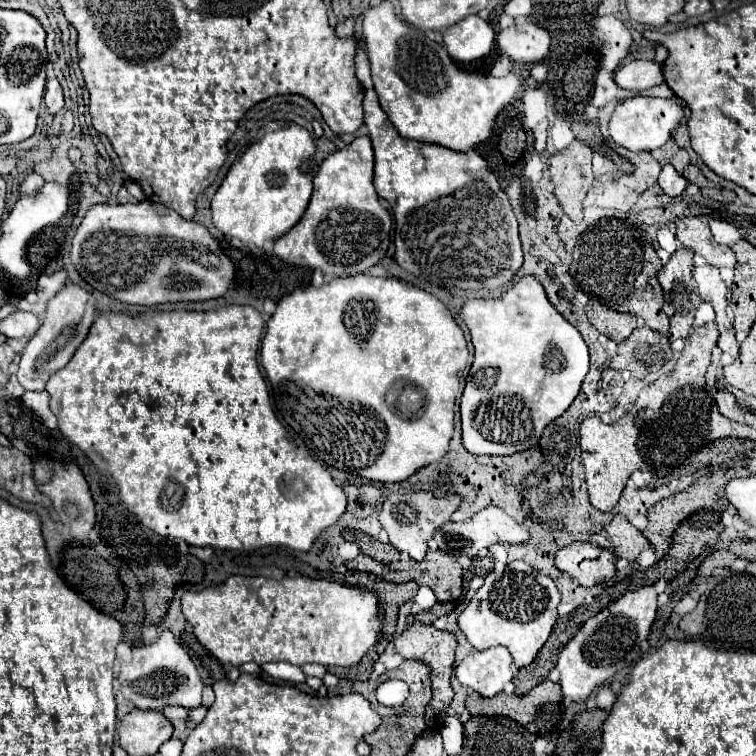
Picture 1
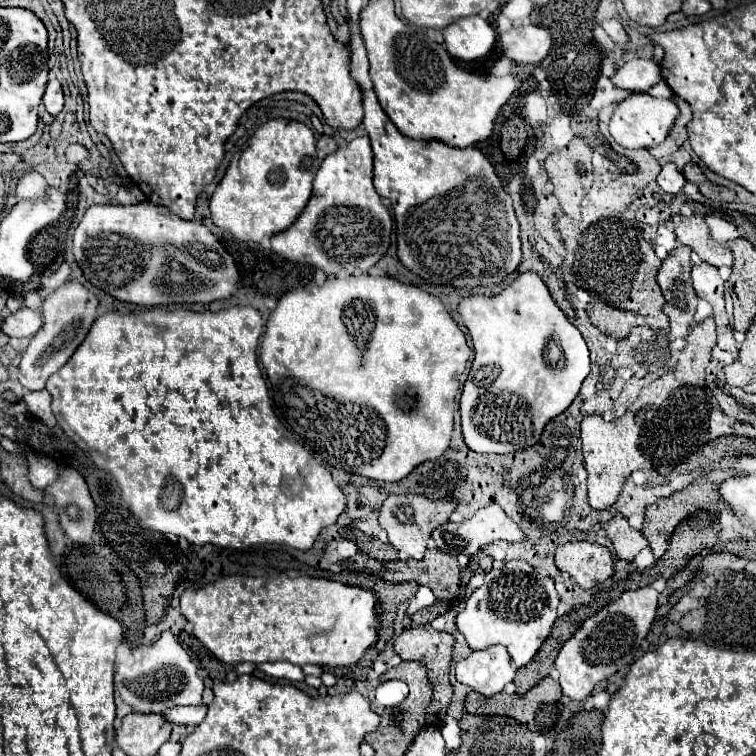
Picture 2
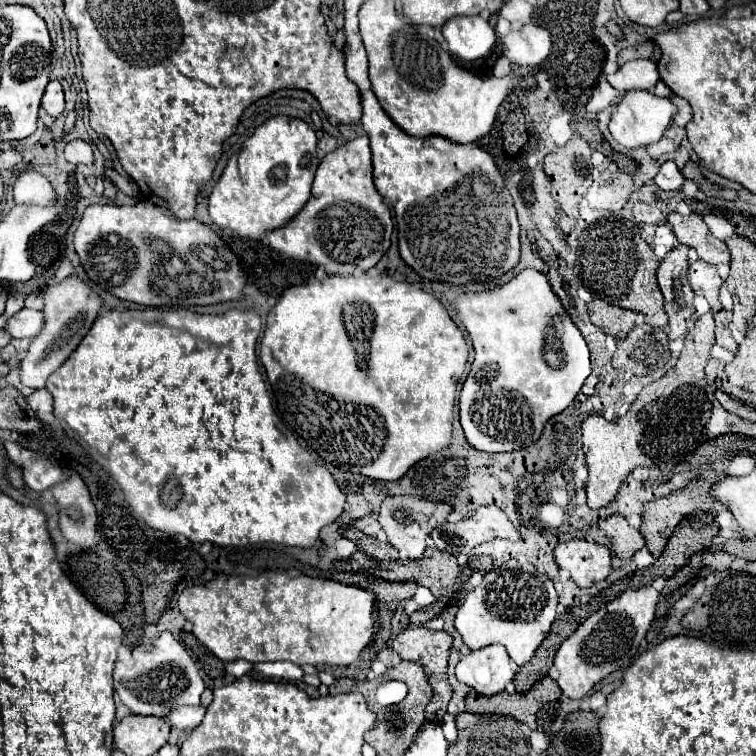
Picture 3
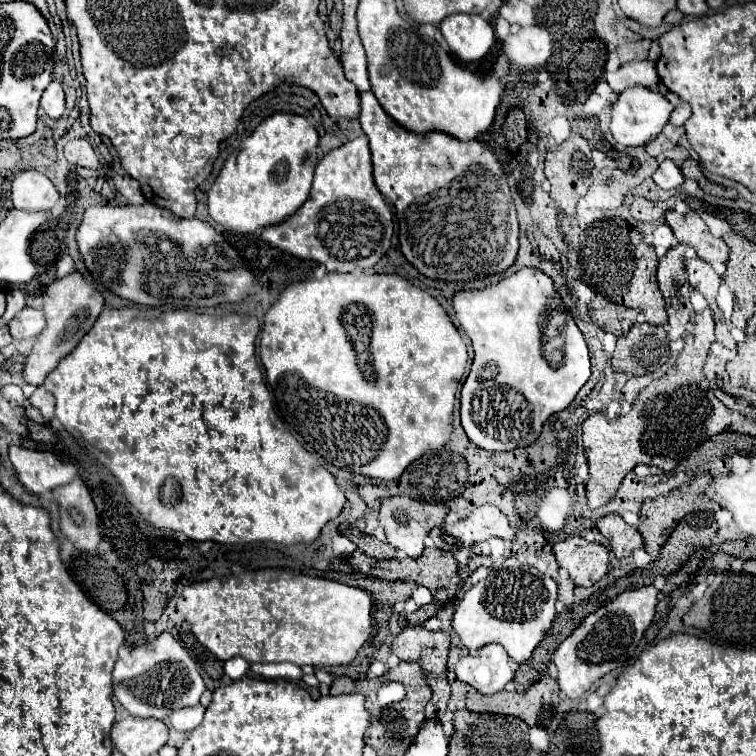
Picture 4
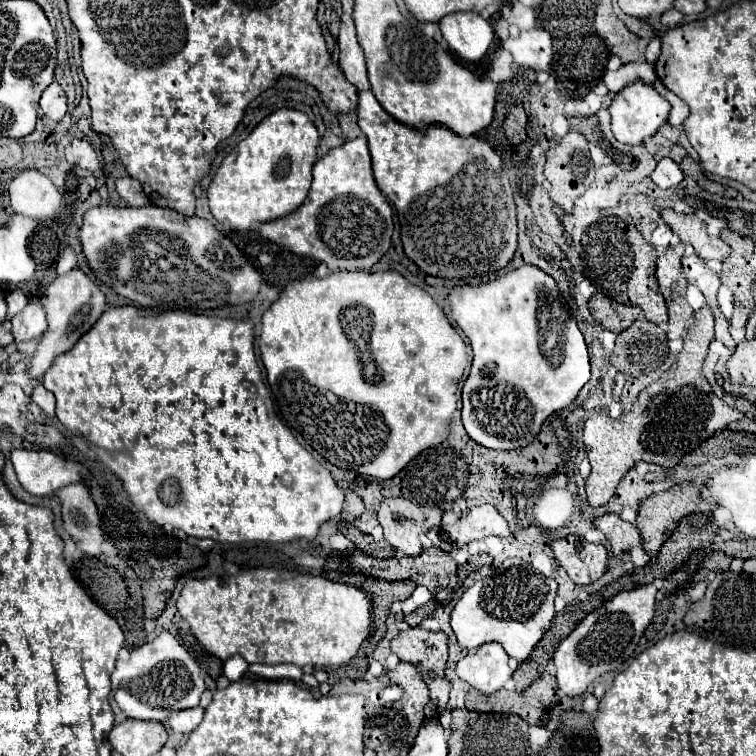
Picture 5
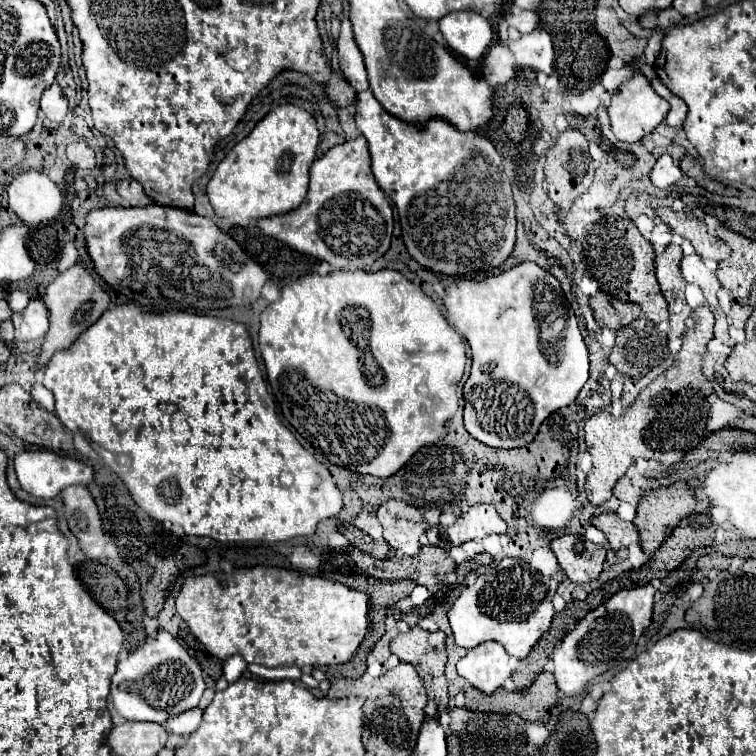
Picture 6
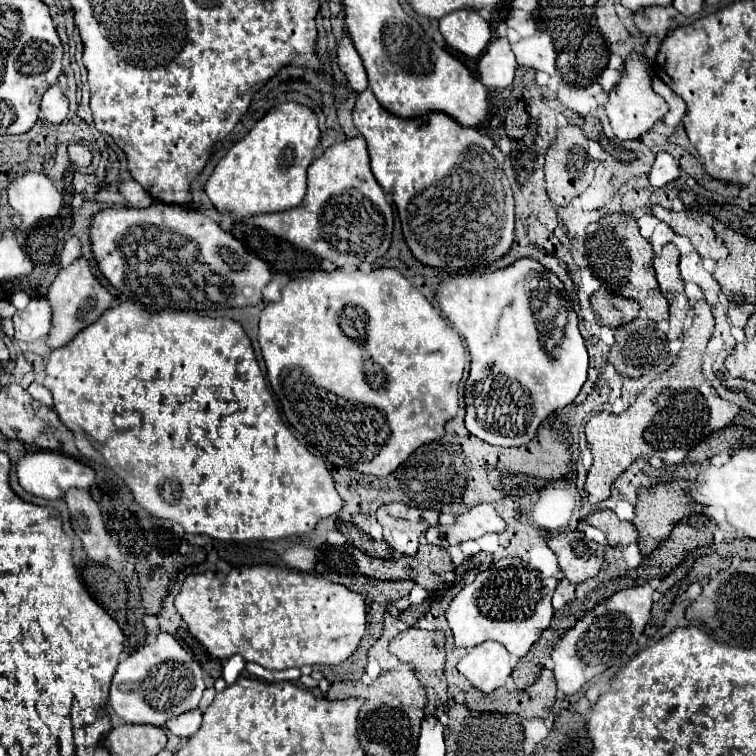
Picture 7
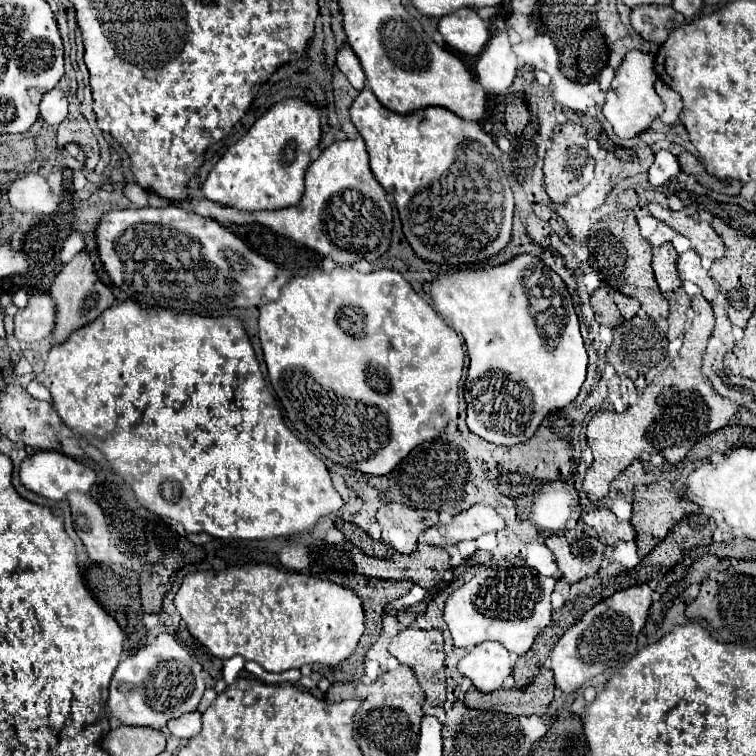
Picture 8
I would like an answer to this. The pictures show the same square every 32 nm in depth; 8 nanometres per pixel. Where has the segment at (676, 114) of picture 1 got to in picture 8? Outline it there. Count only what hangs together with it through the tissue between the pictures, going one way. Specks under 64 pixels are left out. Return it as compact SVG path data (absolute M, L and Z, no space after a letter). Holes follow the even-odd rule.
M632 50L626 54L622 66L616 70L612 88L606 92L604 116L612 124L614 134L620 138L634 138L648 130L650 124L664 112L662 98L654 92L654 82L658 79L654 70L654 56L648 52Z

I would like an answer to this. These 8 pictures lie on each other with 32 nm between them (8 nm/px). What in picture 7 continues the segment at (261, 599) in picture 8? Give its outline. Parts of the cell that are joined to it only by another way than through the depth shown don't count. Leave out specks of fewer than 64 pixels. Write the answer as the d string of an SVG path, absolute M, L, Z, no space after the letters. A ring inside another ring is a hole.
M266 564L240 566L228 574L190 574L186 576L174 604L192 636L196 636L214 658L226 660L240 654L246 662L262 664L268 670L302 668L304 664L340 664L350 658L366 632L364 596L320 576Z

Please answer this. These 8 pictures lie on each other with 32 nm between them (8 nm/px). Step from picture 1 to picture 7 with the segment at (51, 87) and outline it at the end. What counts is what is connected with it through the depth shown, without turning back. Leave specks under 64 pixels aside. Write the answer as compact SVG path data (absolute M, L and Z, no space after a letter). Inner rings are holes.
M52 86L50 90L44 92L40 108L42 108L42 116L48 122L60 124L60 122L64 122L64 118L68 114L68 98L64 96L64 92L58 86Z

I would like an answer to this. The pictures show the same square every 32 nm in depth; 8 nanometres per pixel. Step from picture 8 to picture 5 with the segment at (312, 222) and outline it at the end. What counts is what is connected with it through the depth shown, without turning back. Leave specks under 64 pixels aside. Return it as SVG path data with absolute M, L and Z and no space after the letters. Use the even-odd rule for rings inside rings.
M366 136L332 148L314 164L310 194L296 212L260 224L262 236L288 252L324 262L330 270L348 272L372 268L388 252L392 228L392 208L374 182ZM362 192L370 192L370 196L362 196Z

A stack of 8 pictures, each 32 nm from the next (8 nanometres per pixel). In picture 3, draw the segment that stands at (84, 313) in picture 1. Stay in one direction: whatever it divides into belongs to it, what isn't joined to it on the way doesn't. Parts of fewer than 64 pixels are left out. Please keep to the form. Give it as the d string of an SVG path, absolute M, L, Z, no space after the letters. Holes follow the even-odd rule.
M70 276L58 286L48 288L48 292L44 294L44 310L42 310L44 328L32 340L28 354L20 362L20 380L24 386L34 388L34 390L44 388L46 378L52 372L56 372L56 368L60 368L60 364L76 350L80 340L88 334L88 330L92 328L98 316L100 304L102 304L100 298L86 284L82 284L82 280L78 280L76 276Z

